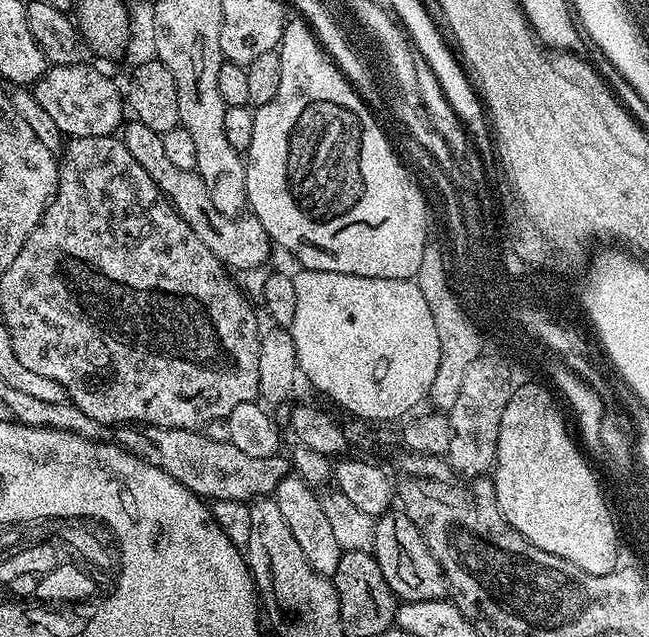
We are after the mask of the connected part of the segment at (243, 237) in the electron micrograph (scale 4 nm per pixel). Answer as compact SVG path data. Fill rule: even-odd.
M139 122L131 123L125 123L122 128L124 145L130 150L130 154L134 154L134 158L138 158L142 170L146 170L150 178L154 178L160 193L172 201L176 213L187 222L190 230L194 230L194 234L198 234L198 238L202 238L202 242L210 246L210 250L220 259L225 269L237 268L238 271L244 272L247 268L262 267L267 262L268 255L274 252L274 245L260 219L251 214L223 216L219 210L212 208L206 182L202 182L200 175L194 170L178 170L178 166L167 160L161 133L150 130L150 126Z

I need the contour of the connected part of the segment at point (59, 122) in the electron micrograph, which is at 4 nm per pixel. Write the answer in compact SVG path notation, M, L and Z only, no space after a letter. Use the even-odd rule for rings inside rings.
M80 63L49 67L34 85L36 104L52 119L58 131L65 132L65 137L113 135L125 119L124 112L126 116L126 100L121 85L119 88L98 69Z

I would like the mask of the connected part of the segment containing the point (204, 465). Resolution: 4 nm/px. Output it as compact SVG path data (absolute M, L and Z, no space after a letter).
M125 424L114 432L115 443L127 452L135 452L148 464L169 472L182 486L209 501L255 501L275 493L278 482L290 472L287 455L277 454L270 458L250 458L228 440L214 441L203 431L191 428L163 428L162 426Z

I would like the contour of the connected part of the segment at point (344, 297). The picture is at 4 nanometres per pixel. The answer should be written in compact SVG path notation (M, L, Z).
M305 268L297 271L297 273L292 276L296 309L294 310L294 322L290 331L293 342L296 343L296 358L303 379L305 376L318 391L325 392L334 403L341 404L348 411L348 414L369 422L396 420L399 416L404 415L404 417L407 417L412 412L410 410L415 404L425 403L430 386L434 382L434 374L438 374L440 347L438 346L438 330L434 330L434 318L430 314L430 306L426 306L426 298L422 298L422 290L416 285L415 279L366 278L354 274L319 272L313 268Z

